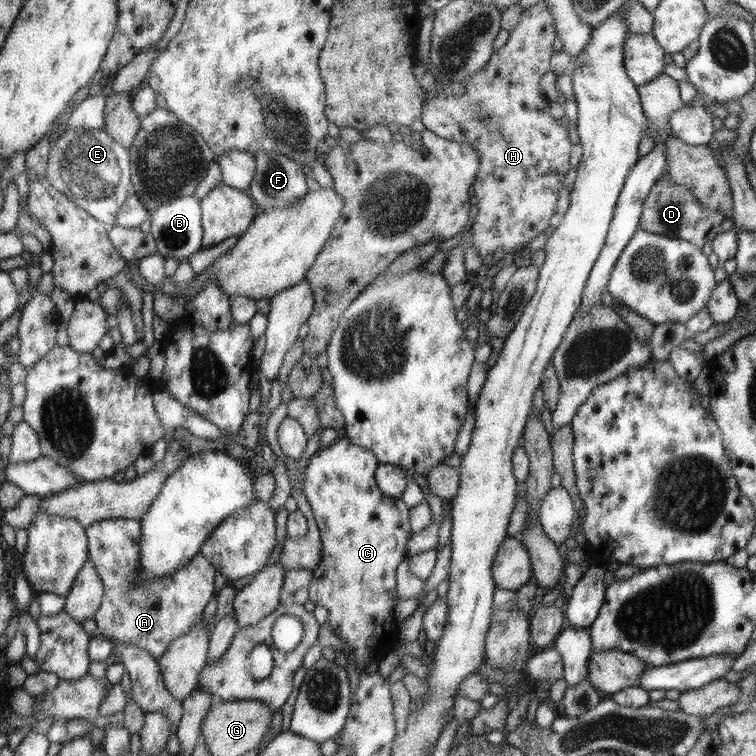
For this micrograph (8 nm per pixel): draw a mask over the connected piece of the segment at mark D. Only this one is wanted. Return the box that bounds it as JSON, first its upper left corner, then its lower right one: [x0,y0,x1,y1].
[640,170,726,248]

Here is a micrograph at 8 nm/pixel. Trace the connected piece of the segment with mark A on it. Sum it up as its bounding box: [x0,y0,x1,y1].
[85,518,216,662]

